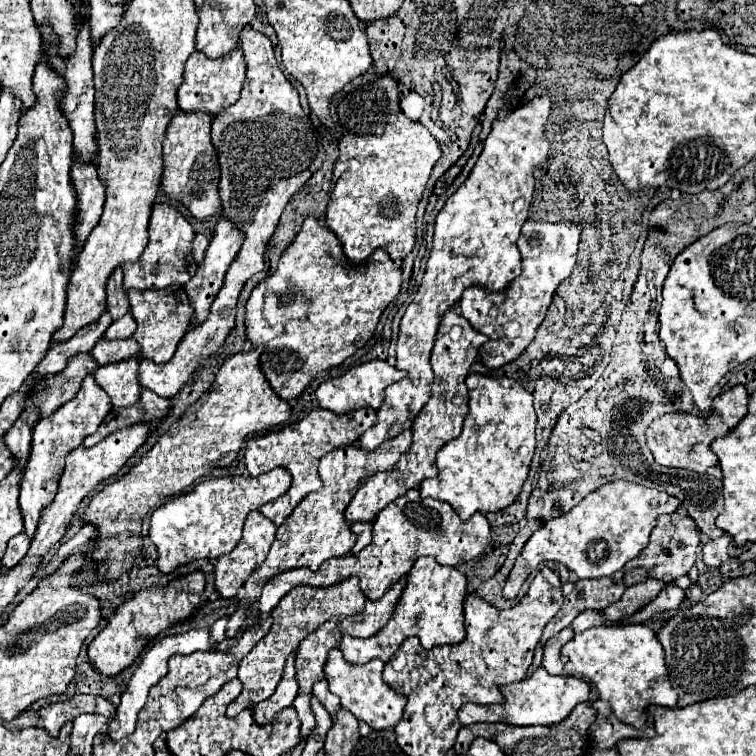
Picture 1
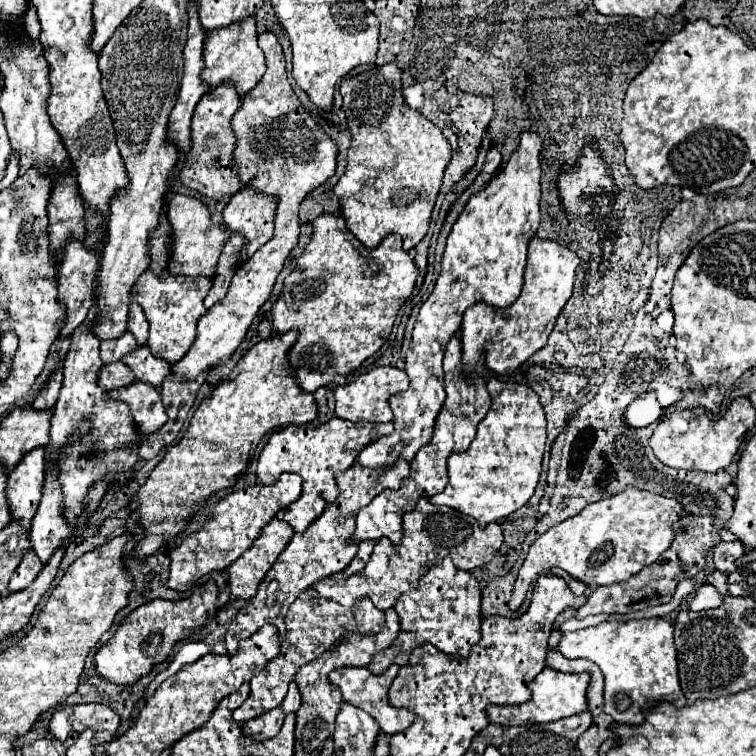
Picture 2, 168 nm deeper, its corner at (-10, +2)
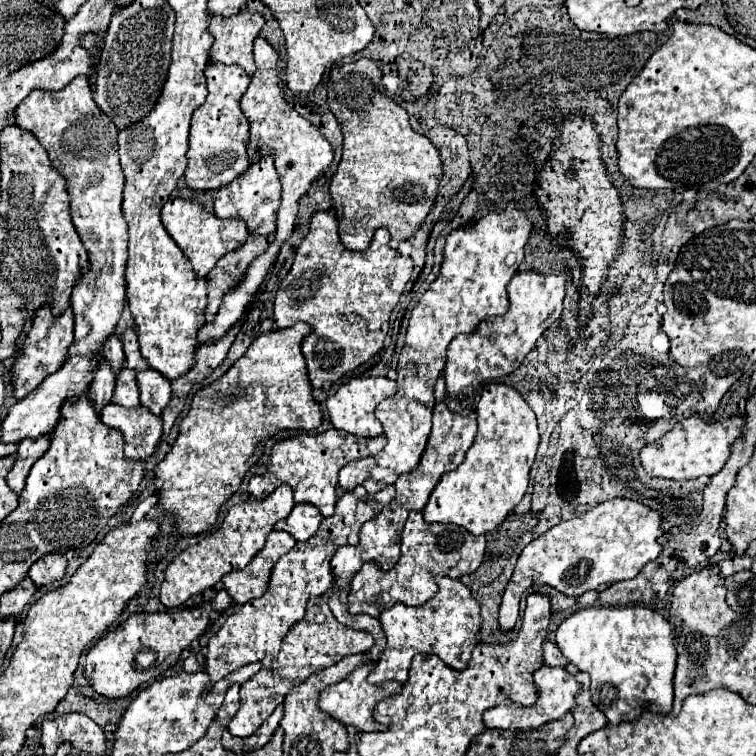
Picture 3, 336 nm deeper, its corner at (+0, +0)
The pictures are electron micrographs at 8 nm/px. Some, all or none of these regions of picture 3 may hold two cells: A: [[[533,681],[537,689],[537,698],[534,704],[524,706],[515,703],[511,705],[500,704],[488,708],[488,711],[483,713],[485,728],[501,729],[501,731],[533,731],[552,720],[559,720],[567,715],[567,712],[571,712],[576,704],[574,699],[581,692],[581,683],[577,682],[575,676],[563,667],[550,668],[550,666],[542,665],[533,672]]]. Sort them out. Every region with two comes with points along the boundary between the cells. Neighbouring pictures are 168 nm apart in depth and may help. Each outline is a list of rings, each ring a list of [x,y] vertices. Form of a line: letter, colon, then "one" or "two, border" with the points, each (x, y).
A: one

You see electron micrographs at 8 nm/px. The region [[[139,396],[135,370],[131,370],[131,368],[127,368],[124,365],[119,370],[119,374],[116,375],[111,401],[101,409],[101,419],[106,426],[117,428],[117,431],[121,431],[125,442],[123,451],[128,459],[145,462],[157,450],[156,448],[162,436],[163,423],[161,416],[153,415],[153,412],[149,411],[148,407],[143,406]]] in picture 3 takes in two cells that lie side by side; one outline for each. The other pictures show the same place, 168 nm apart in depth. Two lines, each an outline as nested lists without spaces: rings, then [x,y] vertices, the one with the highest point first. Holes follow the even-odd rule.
[[[125,365],[116,375],[114,393],[111,402],[121,407],[140,407],[140,393],[135,380],[135,370]]]
[[[111,401],[101,409],[106,426],[117,428],[124,438],[124,455],[131,460],[147,461],[156,452],[162,436],[161,416],[153,415],[148,407],[121,407]]]

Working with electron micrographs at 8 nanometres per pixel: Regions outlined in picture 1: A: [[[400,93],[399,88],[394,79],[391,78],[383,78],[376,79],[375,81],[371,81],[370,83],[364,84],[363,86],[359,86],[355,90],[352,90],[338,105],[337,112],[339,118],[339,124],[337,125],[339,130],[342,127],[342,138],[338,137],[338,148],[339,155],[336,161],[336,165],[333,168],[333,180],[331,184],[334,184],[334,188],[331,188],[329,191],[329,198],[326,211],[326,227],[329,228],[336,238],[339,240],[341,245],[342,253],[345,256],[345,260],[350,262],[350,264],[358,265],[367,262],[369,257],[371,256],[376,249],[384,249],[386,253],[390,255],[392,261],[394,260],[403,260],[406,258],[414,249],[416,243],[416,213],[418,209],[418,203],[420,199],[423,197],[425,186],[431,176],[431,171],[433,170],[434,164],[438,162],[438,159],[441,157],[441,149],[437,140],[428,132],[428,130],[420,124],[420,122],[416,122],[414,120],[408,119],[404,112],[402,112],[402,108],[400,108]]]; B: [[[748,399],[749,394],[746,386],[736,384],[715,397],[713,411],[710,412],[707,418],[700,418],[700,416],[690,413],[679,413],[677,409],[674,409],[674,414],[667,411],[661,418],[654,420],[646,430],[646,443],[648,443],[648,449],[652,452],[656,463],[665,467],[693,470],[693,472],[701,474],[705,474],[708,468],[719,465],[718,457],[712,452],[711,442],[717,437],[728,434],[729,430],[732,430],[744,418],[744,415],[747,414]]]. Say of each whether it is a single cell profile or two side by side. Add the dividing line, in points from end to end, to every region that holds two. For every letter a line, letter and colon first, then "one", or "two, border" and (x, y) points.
A: one
B: one

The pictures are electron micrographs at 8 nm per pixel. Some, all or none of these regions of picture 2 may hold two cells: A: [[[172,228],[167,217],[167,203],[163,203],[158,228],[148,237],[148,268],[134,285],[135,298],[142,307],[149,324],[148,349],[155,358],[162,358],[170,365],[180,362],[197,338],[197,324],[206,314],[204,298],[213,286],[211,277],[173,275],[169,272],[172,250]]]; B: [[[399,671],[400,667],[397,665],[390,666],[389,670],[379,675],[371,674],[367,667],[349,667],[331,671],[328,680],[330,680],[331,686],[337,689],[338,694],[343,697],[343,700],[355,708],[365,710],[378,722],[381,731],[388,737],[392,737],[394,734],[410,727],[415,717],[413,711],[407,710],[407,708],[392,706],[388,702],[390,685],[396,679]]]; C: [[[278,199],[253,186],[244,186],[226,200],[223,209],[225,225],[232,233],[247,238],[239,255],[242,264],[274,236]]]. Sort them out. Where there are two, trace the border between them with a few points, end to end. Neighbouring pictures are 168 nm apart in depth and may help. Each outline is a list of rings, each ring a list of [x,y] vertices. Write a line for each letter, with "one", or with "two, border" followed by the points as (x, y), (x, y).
A: one
B: one
C: one

